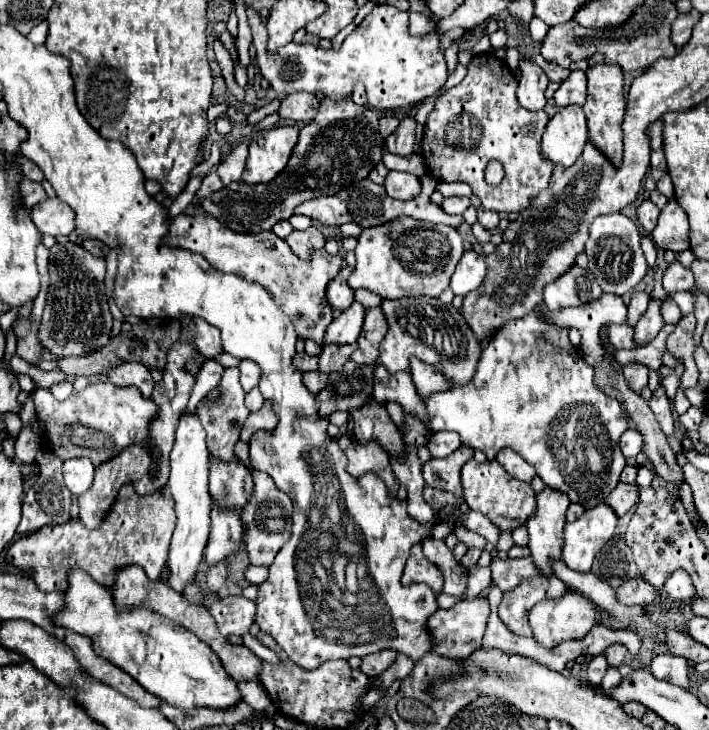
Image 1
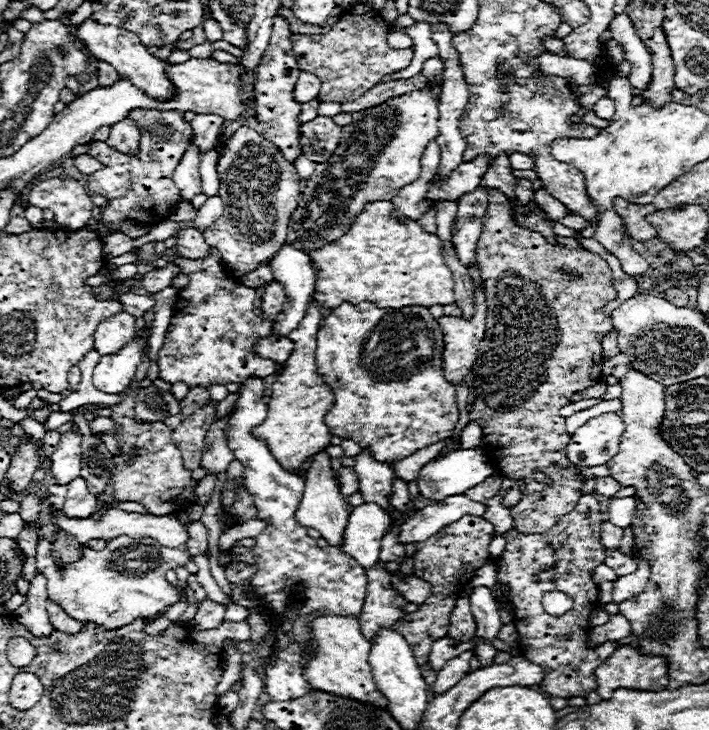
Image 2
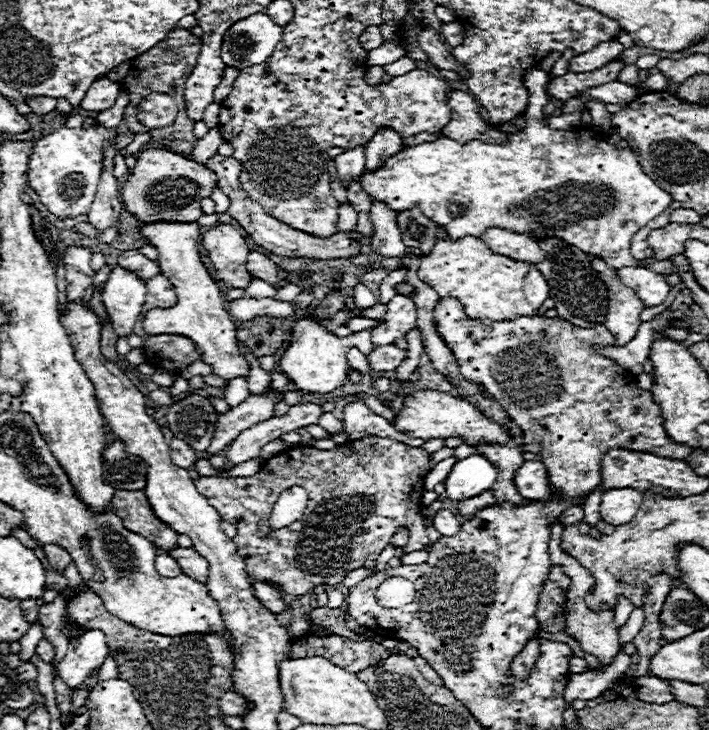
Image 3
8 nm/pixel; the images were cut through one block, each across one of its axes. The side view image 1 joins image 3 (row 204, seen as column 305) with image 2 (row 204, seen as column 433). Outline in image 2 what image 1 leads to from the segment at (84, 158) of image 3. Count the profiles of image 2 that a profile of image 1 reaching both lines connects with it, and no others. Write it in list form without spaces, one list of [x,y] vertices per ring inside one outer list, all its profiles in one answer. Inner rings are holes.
[[[48,178],[40,180],[28,192],[28,202],[38,208],[50,208],[62,230],[80,230],[92,218],[90,190],[78,180]]]

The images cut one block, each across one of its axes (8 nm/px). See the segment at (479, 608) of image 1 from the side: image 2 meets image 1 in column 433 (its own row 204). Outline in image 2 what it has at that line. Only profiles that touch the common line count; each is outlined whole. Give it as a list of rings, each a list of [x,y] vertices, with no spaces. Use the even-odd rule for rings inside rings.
[[[616,198],[614,202],[616,202],[616,212],[622,216],[630,238],[634,238],[638,242],[646,242],[646,240],[656,238],[656,230],[646,222],[646,216],[656,212],[654,204],[646,204],[646,206],[630,204],[622,198]]]

